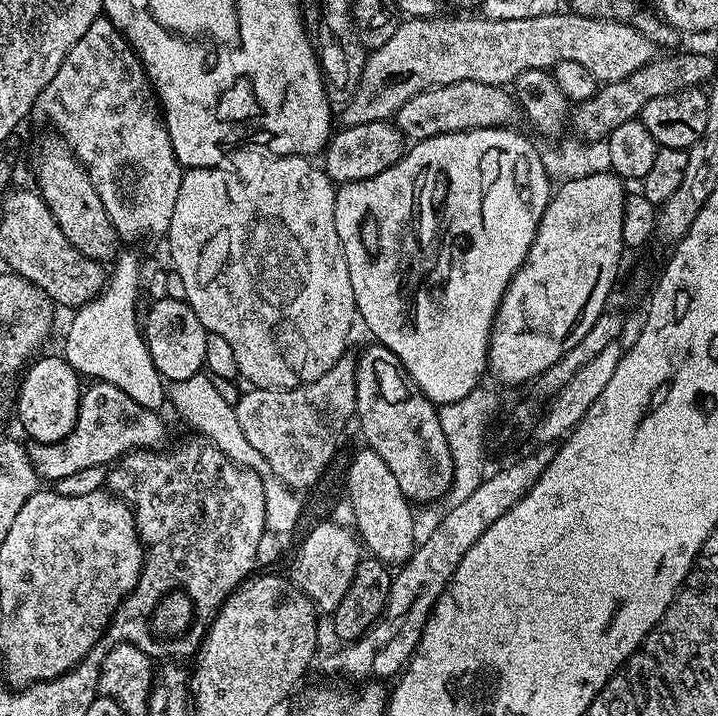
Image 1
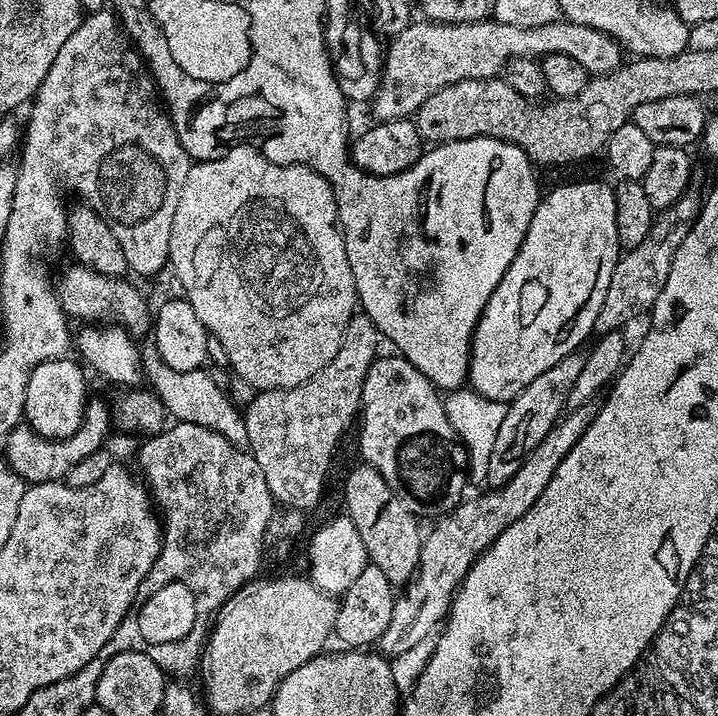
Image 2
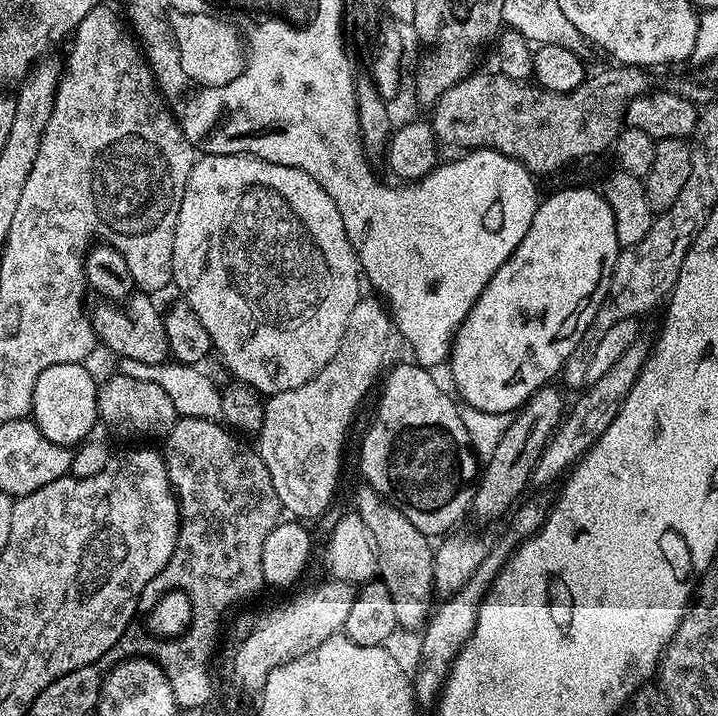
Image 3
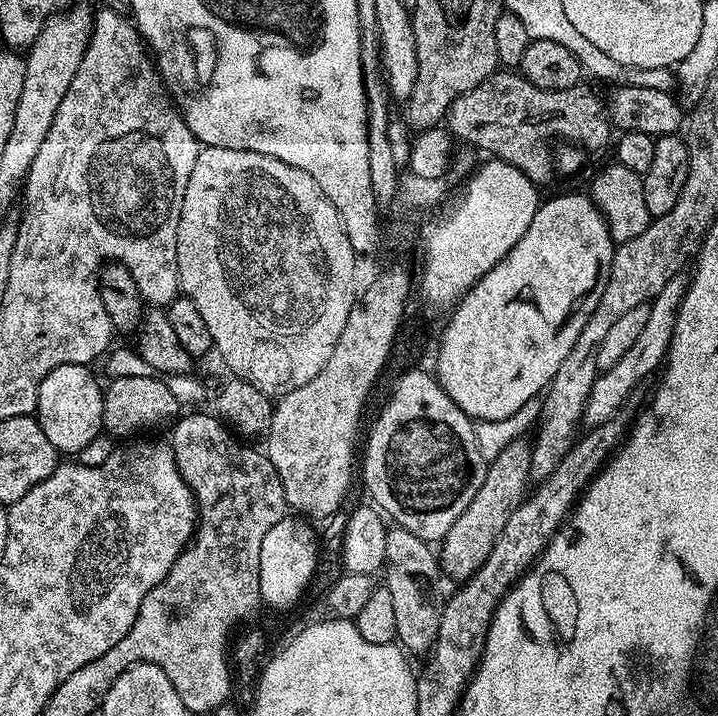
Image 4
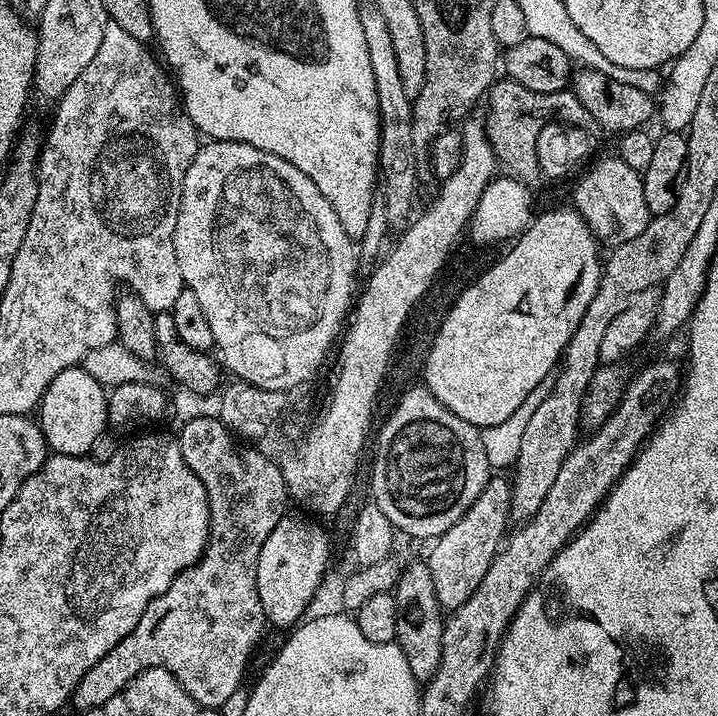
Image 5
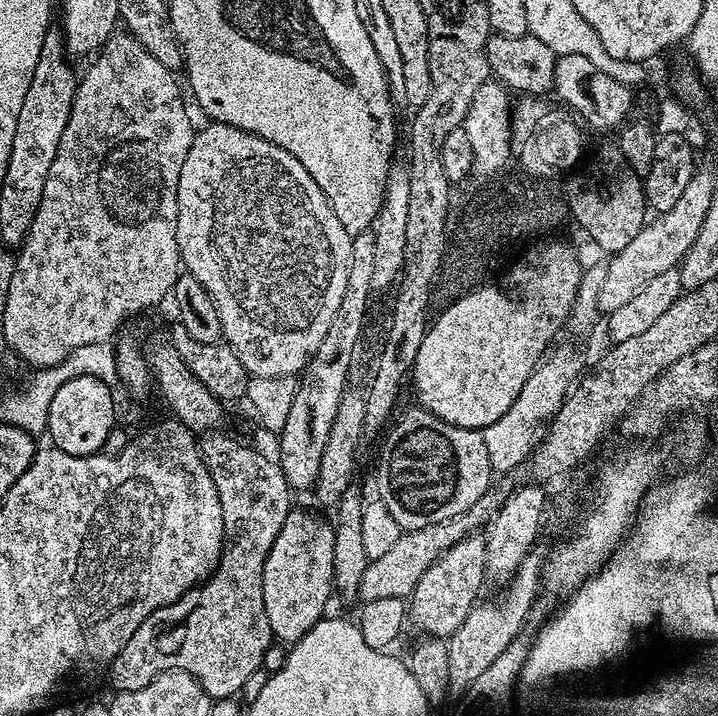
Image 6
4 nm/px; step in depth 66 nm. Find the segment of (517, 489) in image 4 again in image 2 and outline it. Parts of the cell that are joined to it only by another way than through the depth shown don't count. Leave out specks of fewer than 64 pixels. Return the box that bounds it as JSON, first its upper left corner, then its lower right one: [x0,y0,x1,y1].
[485,350,587,488]

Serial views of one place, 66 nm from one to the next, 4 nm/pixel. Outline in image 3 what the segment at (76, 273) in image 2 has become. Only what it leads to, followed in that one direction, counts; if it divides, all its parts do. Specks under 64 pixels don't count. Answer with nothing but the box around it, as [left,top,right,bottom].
[90,294,170,364]

